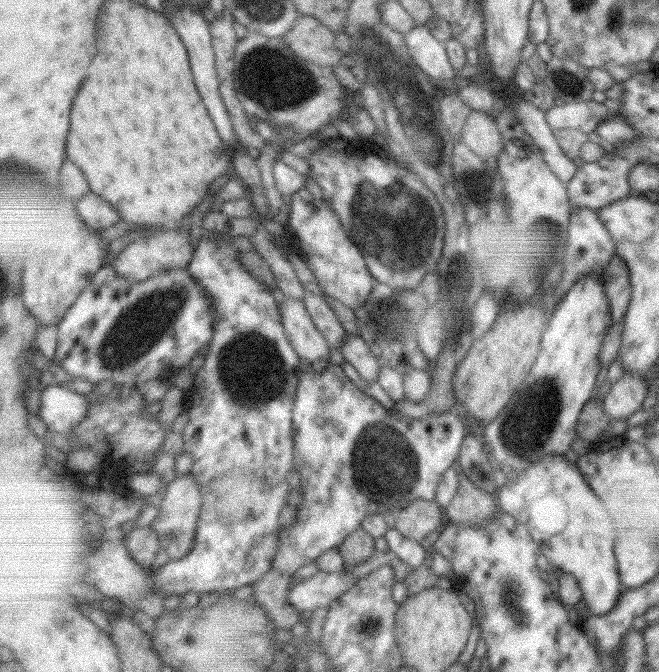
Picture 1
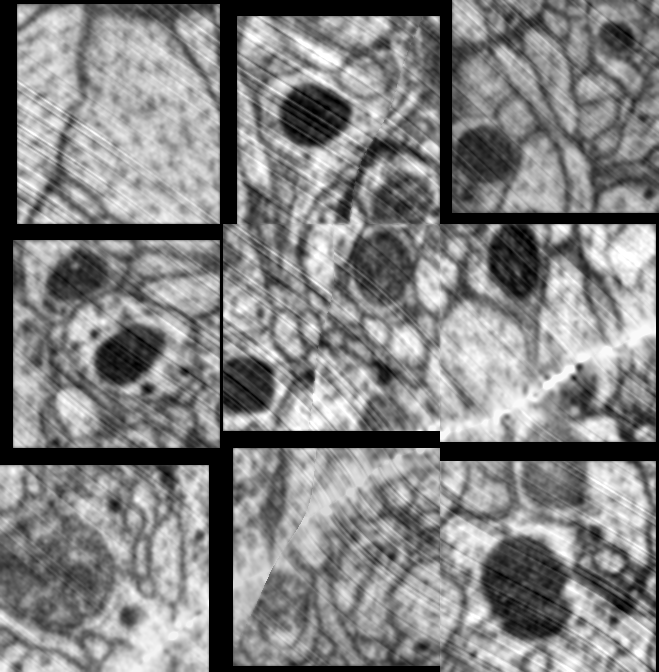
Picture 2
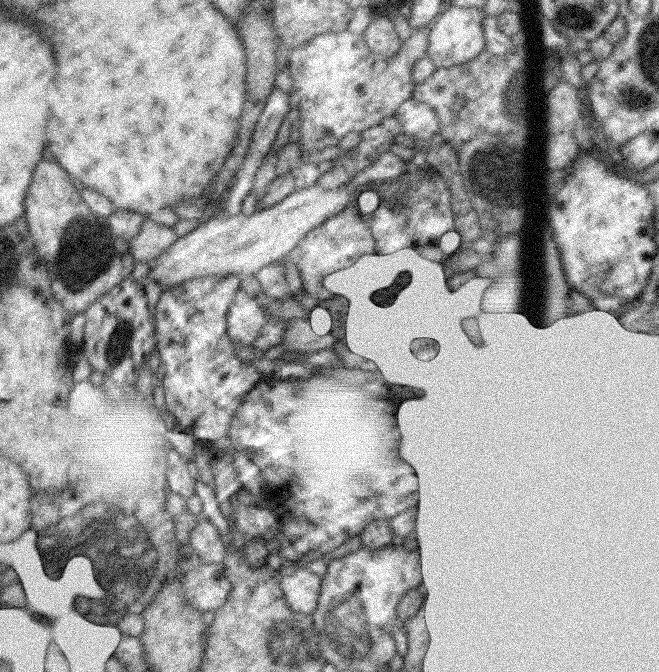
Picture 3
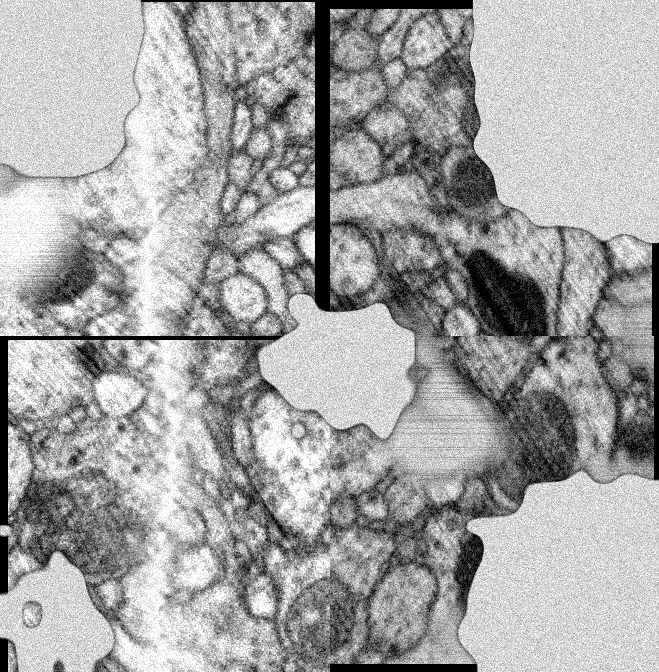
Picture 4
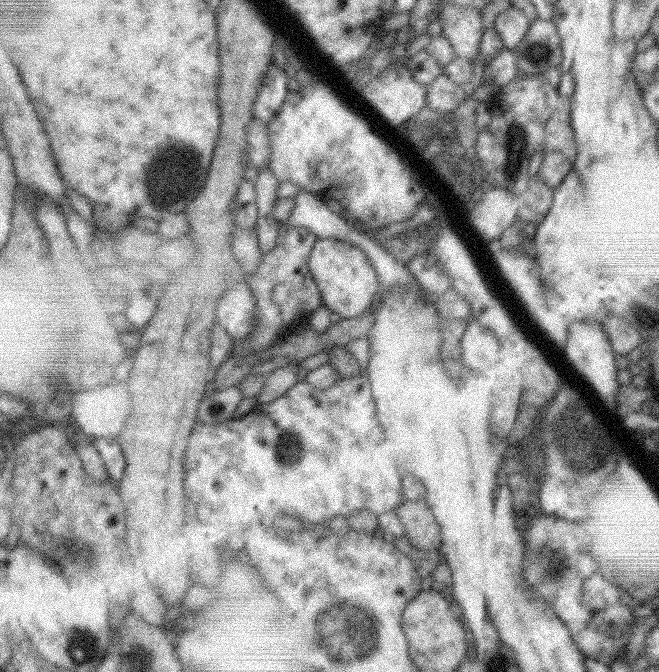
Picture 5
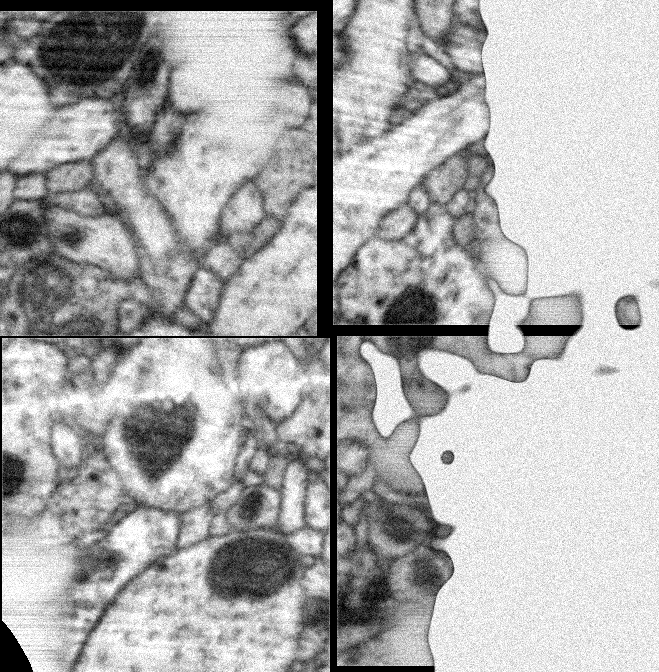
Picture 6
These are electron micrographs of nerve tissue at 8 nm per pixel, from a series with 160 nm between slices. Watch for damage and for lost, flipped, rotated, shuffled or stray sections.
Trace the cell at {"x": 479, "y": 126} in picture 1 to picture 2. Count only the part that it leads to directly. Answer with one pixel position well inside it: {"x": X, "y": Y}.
{"x": 517, "y": 118}

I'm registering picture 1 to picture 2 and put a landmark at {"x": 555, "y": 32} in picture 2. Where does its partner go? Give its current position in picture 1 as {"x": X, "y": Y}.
{"x": 513, "y": 72}

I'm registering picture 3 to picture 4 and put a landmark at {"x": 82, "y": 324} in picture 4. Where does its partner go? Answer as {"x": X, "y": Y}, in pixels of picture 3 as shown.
{"x": 96, "y": 314}

